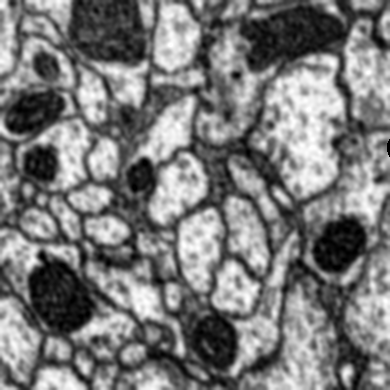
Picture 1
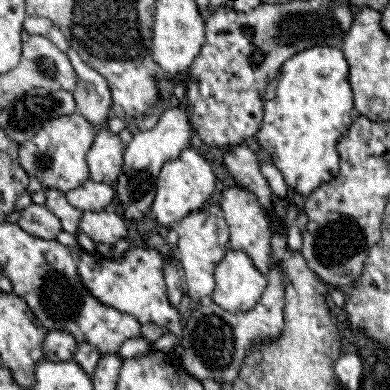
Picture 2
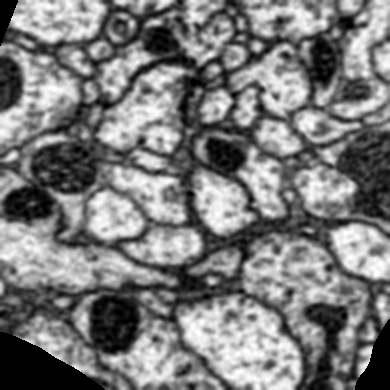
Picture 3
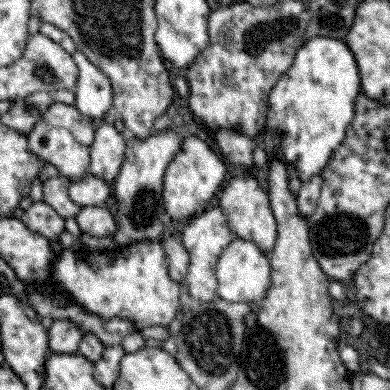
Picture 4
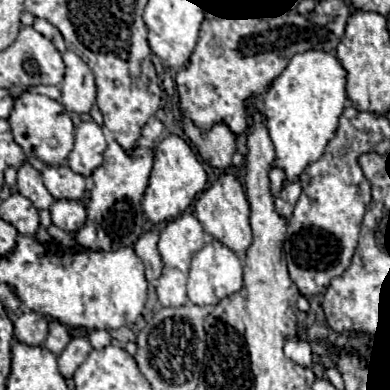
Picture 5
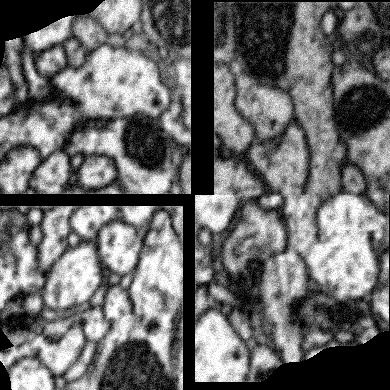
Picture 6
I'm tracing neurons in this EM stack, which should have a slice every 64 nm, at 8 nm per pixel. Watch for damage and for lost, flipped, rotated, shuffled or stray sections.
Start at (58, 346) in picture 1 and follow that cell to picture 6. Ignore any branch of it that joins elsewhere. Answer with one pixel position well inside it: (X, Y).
(50, 61)

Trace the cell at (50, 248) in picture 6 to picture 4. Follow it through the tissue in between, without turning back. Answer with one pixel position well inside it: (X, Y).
(55, 192)

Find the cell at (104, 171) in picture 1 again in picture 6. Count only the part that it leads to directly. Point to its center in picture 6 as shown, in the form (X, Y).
(119, 245)

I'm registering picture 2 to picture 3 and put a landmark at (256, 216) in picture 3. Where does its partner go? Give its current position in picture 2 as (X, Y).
(186, 145)

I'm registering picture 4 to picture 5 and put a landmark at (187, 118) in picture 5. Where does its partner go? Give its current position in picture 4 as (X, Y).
(205, 112)

